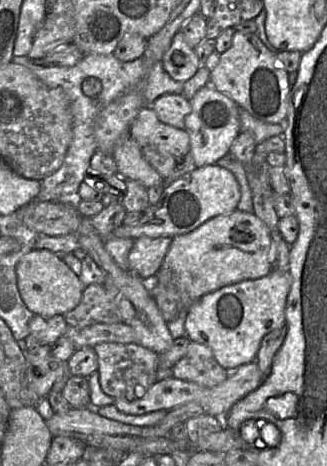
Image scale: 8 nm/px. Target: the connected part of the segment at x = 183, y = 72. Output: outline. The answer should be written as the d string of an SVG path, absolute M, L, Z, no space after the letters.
M182 31L175 34L161 62L170 77L179 82L192 78L201 66L194 48L186 42Z

